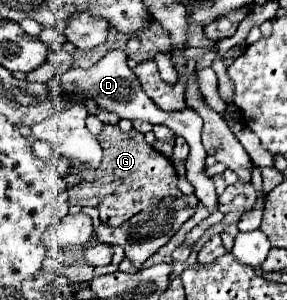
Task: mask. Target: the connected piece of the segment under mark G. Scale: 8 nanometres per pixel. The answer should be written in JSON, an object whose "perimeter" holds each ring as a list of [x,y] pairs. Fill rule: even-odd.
{"perimeter":[[[104,124],[98,134],[98,142],[104,150],[100,170],[82,162],[72,162],[68,176],[80,176],[80,184],[68,184],[72,206],[94,206],[100,212],[100,220],[108,226],[120,226],[134,214],[150,204],[158,204],[162,198],[180,198],[182,192],[176,186],[176,170],[170,158],[156,152],[138,130],[122,132],[120,126]]]}

